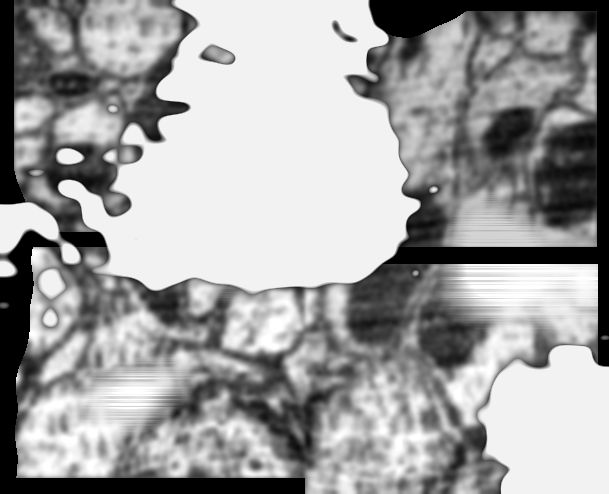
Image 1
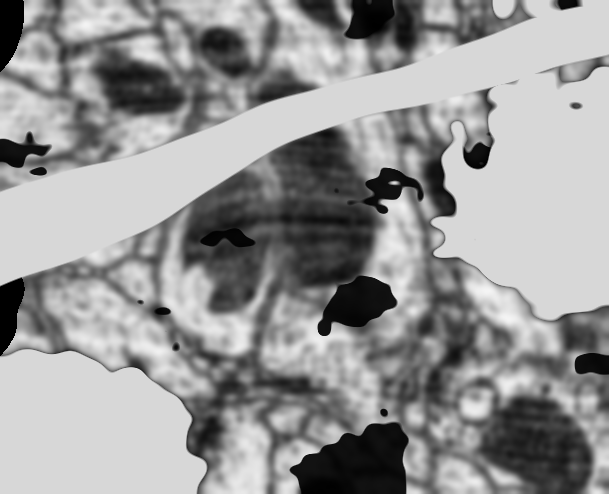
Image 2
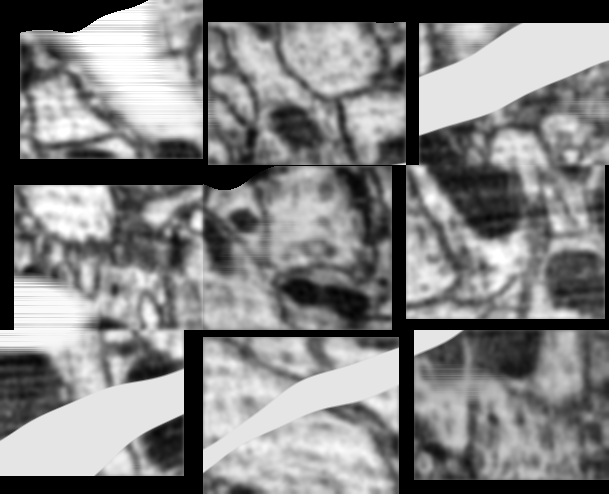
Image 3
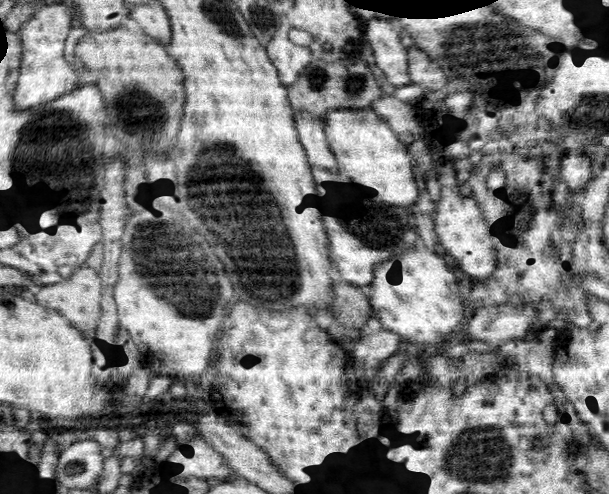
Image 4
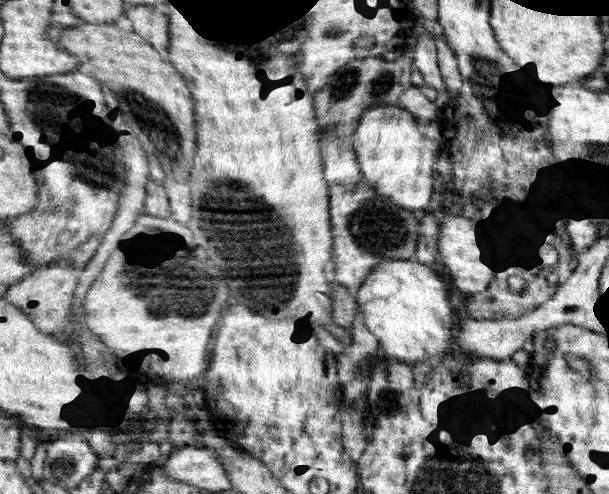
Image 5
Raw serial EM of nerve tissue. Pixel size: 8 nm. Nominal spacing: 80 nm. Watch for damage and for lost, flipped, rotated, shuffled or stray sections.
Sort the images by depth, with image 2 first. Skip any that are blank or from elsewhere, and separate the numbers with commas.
2, 3, 5, 4, 1

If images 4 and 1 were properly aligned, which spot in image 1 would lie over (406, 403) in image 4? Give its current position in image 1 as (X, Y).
(265, 421)

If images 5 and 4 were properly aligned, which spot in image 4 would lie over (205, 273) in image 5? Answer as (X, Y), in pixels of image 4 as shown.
(204, 264)

